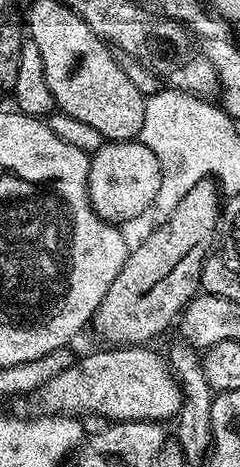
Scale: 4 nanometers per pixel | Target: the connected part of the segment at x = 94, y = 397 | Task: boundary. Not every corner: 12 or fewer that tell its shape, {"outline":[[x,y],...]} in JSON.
{"outline":[[147,345],[100,348],[44,383],[60,416],[175,419],[184,392]]}

